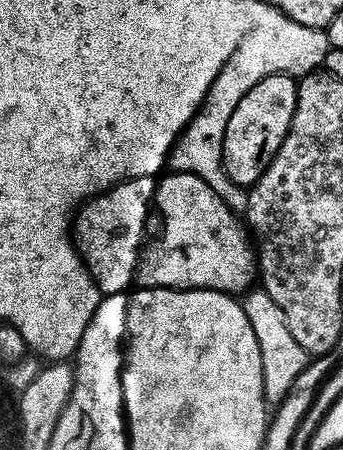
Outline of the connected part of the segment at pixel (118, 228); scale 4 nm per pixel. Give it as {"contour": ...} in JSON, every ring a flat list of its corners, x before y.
{"contour":[[167,172,158,176,142,176,110,188,108,192,101,192,91,197,85,204,80,204,73,217,73,239,83,265,89,270,100,293,126,292,136,288,208,288,218,292,243,294,256,283,257,280,257,252,253,247,252,237,245,227,244,221,235,217,235,212,223,201,224,197,209,182,205,182,192,172]]}

